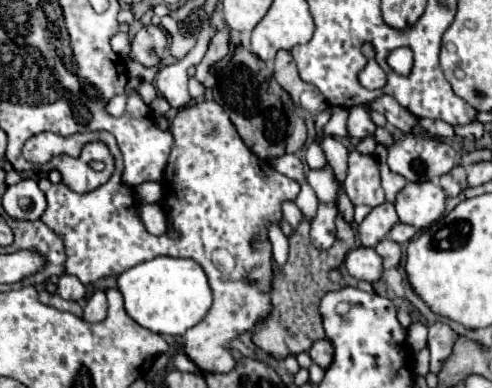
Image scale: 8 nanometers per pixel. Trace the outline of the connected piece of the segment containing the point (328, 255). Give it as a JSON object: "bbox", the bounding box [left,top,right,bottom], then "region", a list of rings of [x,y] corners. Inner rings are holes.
{"bbox":[252,215,356,359],"region":[[[338,215],[336,219],[336,241],[330,249],[318,251],[312,247],[308,237],[308,221],[302,219],[298,229],[290,235],[290,255],[284,267],[274,267],[272,271],[272,289],[270,289],[270,301],[272,309],[266,319],[262,319],[252,329],[252,343],[260,347],[264,353],[272,355],[274,359],[284,359],[288,355],[298,355],[302,351],[308,351],[316,339],[324,337],[322,331],[322,319],[318,313],[318,303],[328,291],[340,289],[340,283],[332,283],[328,279],[328,273],[332,269],[338,269],[346,257],[346,253],[356,247],[356,233],[354,229]]]}

